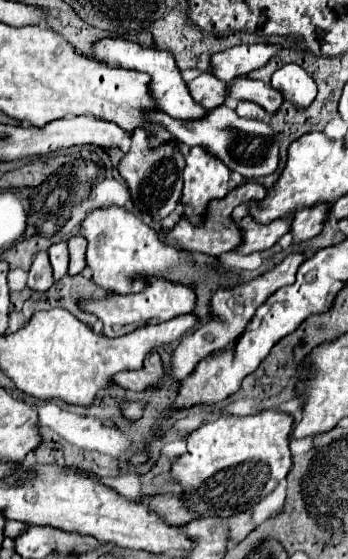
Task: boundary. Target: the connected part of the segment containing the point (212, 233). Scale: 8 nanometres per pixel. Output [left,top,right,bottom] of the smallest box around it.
[163,182,267,256]

